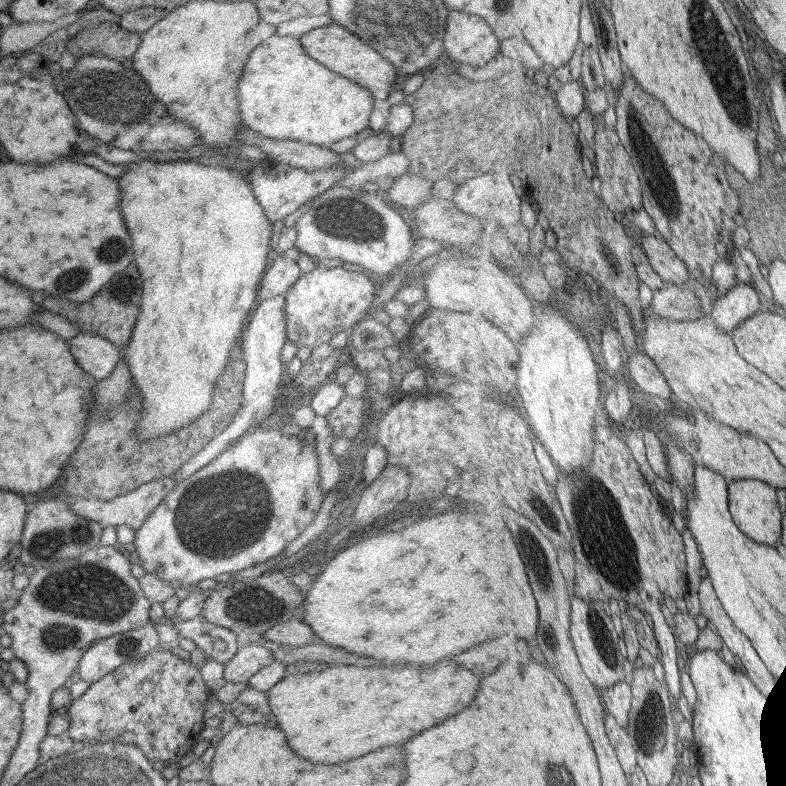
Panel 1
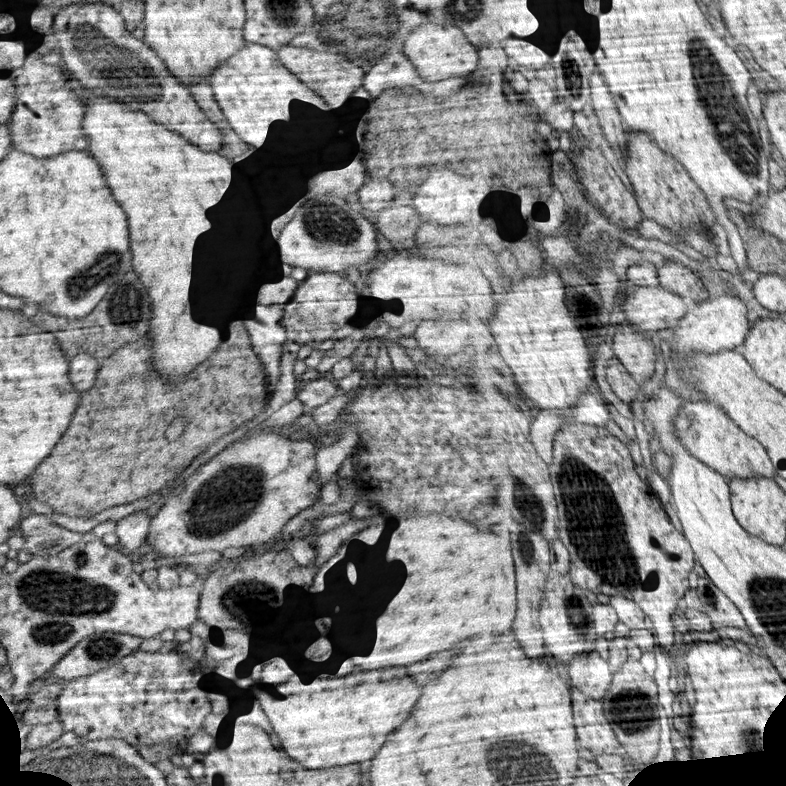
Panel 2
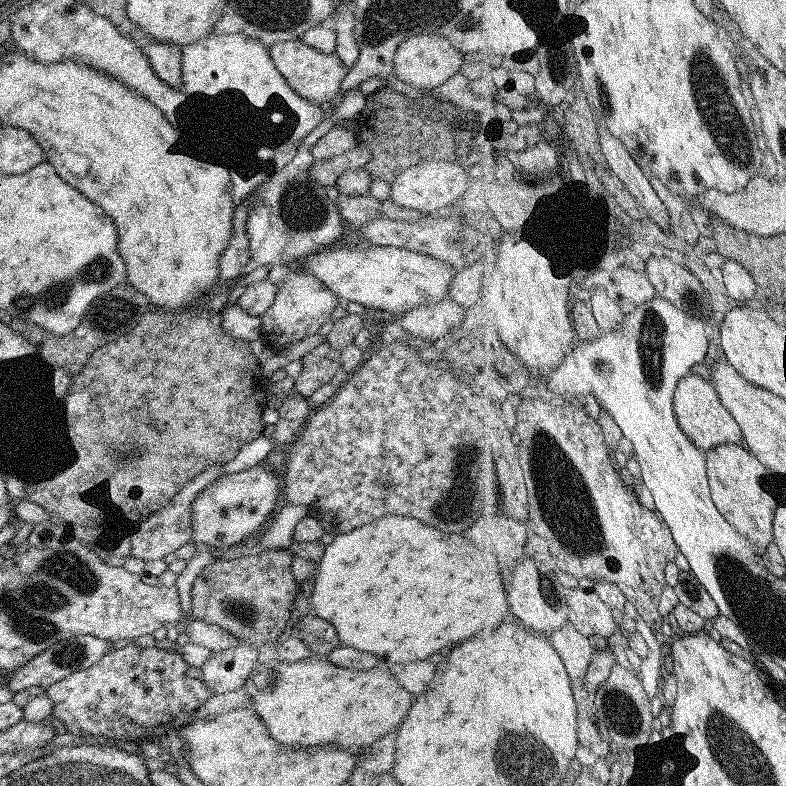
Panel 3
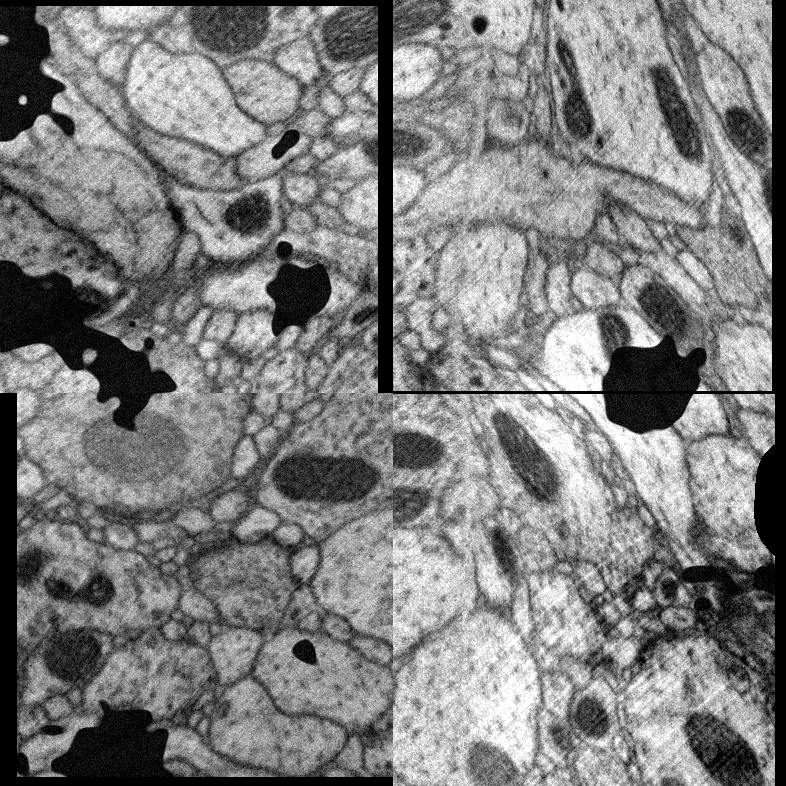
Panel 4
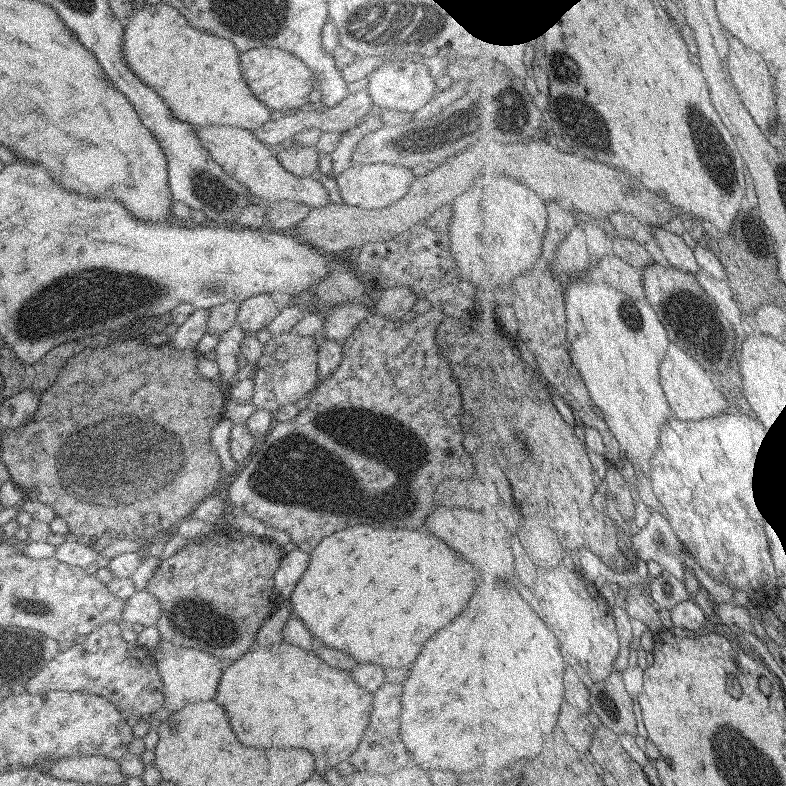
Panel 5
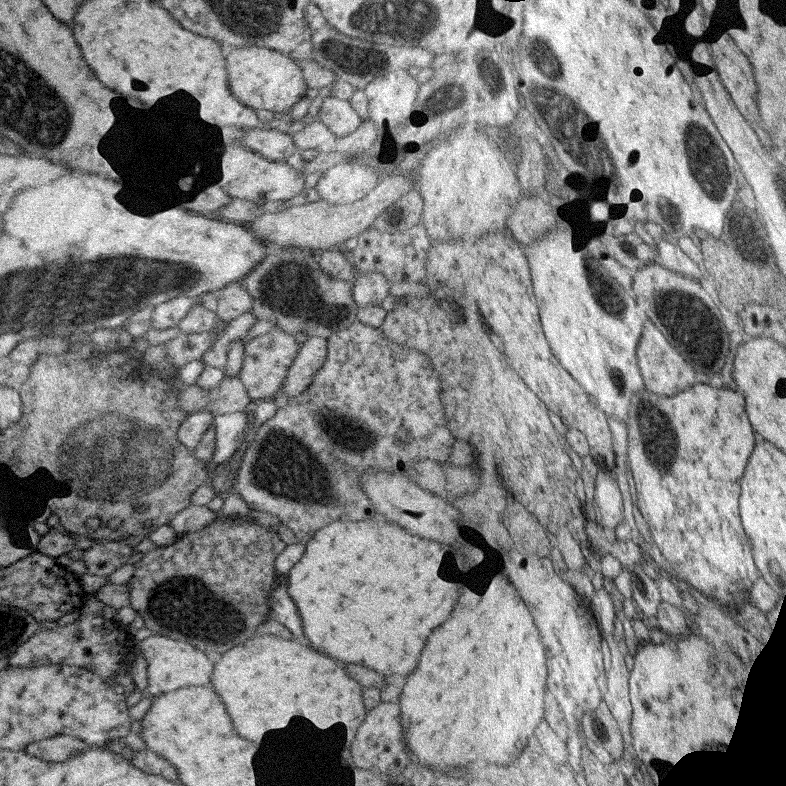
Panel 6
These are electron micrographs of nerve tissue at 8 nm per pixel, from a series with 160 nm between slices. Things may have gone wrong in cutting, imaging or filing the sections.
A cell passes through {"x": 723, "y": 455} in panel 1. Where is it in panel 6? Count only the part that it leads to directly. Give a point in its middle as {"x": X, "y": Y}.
{"x": 666, "y": 374}

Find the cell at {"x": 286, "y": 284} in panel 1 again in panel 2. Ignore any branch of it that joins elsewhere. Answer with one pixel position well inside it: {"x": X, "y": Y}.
{"x": 275, "y": 294}

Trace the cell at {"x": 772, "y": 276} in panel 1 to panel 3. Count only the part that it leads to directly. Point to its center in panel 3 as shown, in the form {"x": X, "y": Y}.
{"x": 740, "y": 284}

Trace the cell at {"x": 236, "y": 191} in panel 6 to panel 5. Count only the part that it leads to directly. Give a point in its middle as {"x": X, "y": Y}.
{"x": 236, "y": 150}

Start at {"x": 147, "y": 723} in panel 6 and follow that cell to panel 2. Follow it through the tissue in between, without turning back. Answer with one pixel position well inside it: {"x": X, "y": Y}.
{"x": 246, "y": 775}

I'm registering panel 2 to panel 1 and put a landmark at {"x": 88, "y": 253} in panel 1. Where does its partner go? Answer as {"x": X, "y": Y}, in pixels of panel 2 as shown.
{"x": 100, "y": 250}

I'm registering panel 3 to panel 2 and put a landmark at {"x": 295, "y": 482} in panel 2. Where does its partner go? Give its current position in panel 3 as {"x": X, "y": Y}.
{"x": 290, "y": 495}

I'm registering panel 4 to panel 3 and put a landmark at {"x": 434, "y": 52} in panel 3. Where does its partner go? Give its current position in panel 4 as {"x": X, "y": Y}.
{"x": 430, "y": 46}

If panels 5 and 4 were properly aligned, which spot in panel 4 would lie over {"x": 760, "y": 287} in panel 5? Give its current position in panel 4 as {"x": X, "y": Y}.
{"x": 735, "y": 284}

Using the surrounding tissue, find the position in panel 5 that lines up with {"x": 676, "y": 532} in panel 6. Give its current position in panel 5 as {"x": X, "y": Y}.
{"x": 689, "y": 537}

